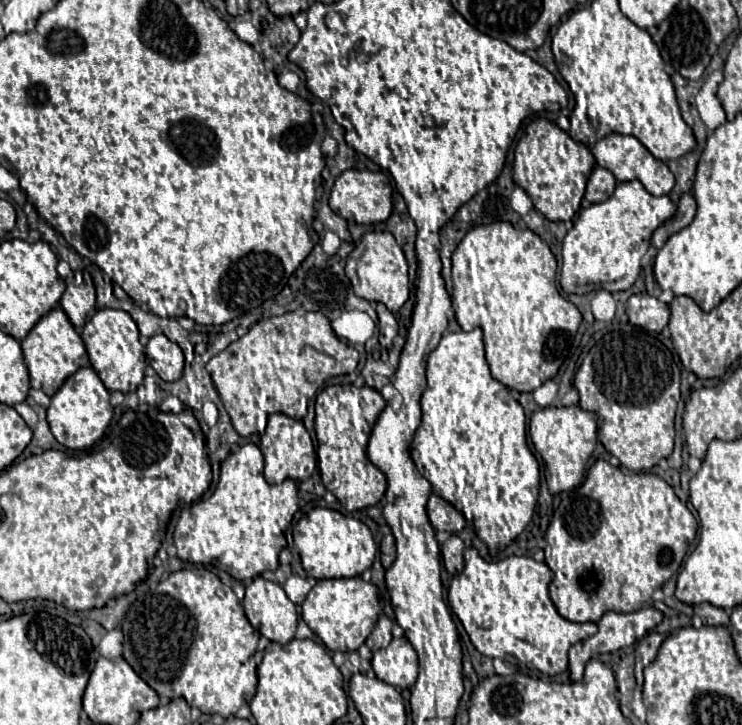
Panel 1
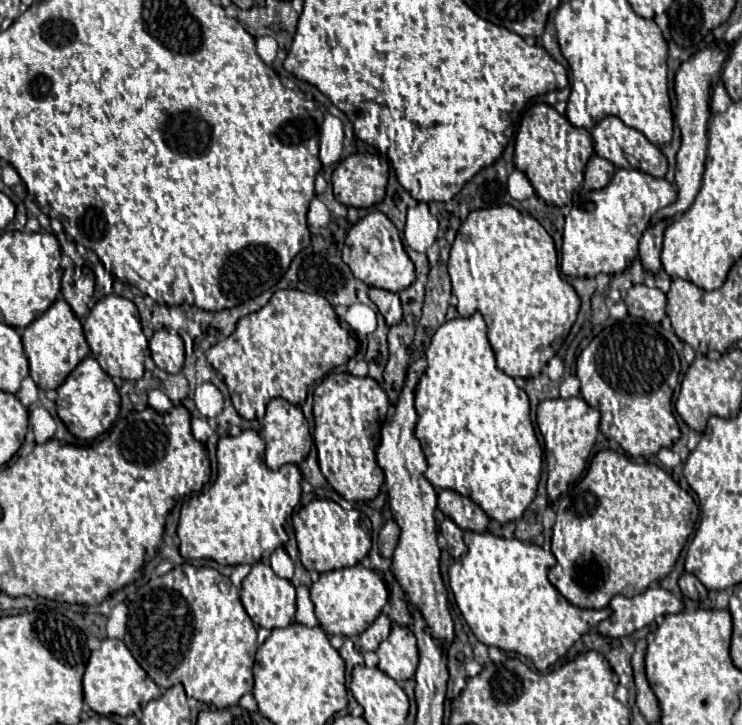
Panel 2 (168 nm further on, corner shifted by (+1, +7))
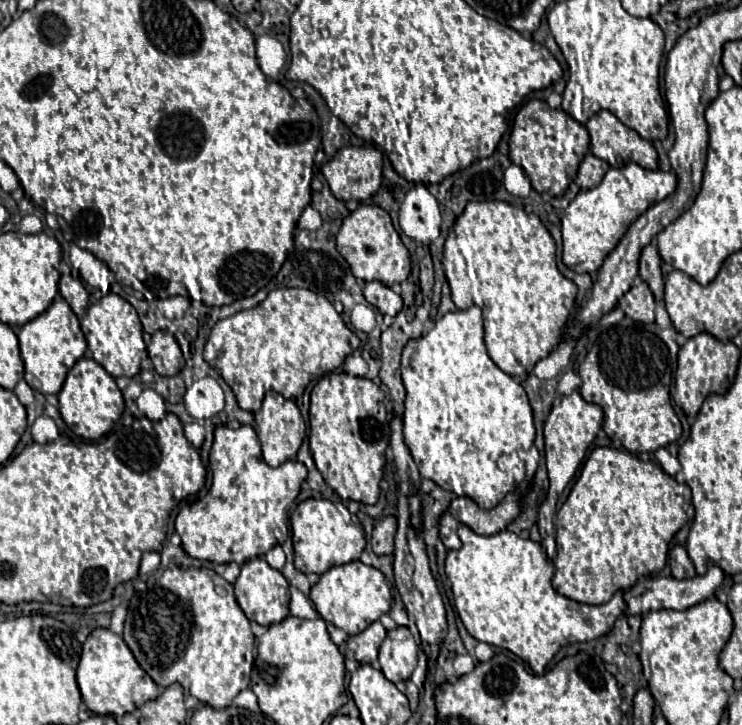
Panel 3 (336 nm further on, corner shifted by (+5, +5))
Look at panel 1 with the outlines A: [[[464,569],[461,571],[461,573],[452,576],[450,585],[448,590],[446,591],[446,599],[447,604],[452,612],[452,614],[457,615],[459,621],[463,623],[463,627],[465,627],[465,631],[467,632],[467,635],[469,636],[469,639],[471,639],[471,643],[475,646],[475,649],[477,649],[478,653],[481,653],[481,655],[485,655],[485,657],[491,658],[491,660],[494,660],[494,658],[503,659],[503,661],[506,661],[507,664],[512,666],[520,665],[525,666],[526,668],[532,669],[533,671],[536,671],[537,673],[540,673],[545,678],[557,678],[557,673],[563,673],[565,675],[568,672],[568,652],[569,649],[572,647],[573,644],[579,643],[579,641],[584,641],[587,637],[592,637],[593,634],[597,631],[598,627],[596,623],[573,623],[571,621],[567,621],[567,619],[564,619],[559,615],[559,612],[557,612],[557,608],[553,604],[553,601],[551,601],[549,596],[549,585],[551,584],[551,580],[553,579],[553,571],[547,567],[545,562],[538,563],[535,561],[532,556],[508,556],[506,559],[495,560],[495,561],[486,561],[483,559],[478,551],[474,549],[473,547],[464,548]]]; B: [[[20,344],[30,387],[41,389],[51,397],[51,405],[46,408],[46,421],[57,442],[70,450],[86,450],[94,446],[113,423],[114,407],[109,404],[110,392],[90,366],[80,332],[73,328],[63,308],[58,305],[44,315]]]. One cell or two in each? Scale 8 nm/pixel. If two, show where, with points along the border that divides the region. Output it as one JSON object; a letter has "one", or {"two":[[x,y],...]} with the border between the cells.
{"A":"one","B":{"two":[[89,366],[85,365],[78,368],[50,396]]}}

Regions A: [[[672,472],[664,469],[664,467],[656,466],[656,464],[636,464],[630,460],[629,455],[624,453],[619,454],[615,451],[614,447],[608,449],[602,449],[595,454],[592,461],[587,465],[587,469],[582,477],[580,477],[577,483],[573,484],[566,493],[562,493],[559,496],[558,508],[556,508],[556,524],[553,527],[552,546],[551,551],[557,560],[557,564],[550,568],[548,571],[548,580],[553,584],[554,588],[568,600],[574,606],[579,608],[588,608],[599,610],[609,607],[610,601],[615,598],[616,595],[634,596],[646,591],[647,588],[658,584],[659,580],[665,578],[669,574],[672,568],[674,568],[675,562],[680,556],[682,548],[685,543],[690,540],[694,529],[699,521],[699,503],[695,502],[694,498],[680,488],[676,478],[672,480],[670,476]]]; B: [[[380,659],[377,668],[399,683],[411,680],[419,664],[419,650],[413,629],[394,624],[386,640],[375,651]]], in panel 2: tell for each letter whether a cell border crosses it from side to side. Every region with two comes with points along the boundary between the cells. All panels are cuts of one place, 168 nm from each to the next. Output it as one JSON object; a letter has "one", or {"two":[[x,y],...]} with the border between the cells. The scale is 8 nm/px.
{"A":"one","B":"one"}

